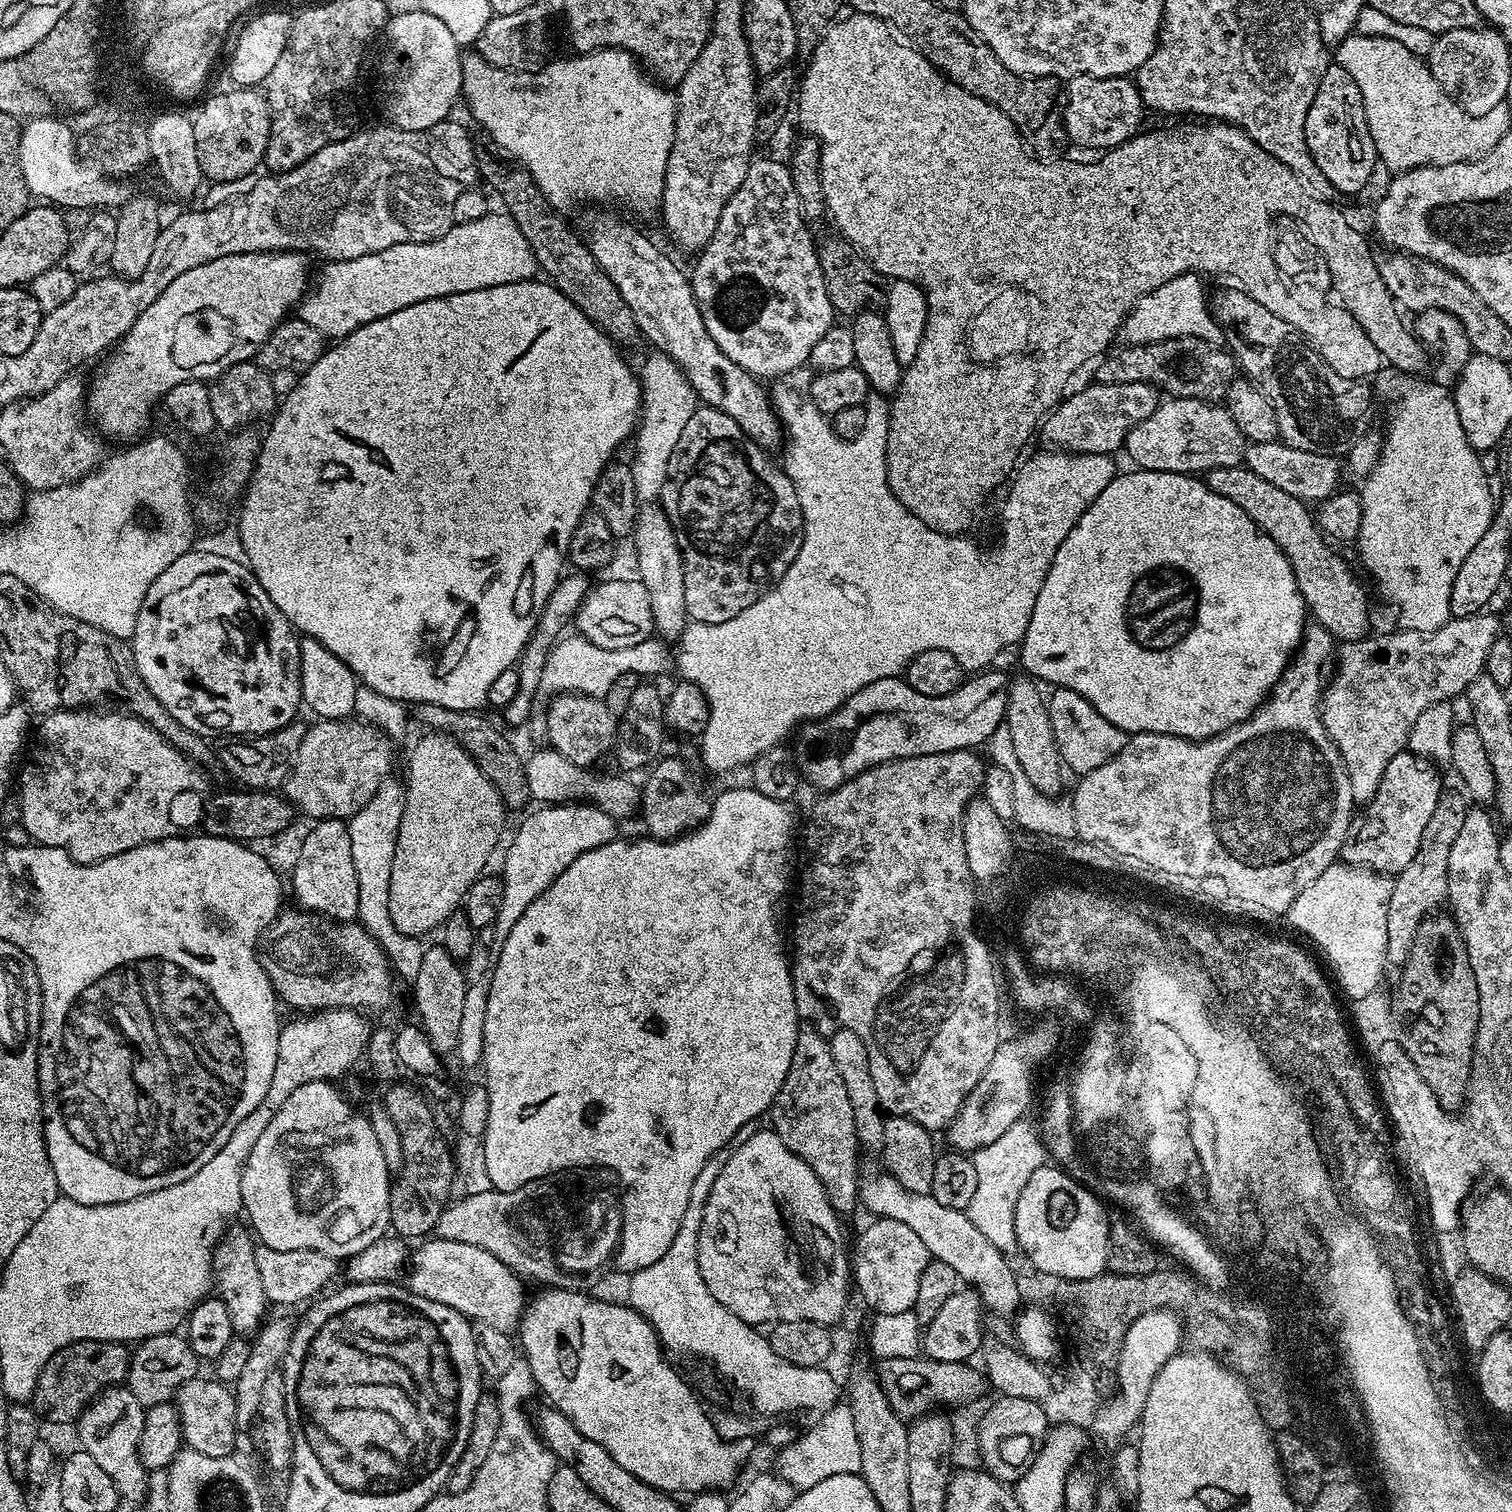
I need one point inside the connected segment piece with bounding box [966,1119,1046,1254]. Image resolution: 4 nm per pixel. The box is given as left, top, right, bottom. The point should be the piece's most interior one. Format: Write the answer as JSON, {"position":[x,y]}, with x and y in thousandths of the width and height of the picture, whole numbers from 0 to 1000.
{"position":[664,772]}

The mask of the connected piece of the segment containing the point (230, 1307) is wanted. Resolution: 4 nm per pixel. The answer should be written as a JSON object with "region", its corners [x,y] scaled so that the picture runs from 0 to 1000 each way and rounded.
{"region":[[[163,812],[152,812],[146,817],[140,827],[142,854],[152,869],[154,882],[167,882],[175,874],[175,865],[178,864],[178,861],[173,853],[173,843],[171,843],[170,823],[168,822],[167,815]]]}

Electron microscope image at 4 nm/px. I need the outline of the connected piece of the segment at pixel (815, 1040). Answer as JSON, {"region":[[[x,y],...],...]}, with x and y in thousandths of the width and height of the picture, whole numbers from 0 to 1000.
{"region":[[[536,679],[530,679],[525,692],[525,700],[522,700],[522,708],[520,708],[520,713],[511,729],[510,738],[510,748],[513,749],[521,760],[536,771],[536,774],[538,774],[550,800],[559,803],[567,799],[570,762],[566,753],[565,734],[544,682]]]}

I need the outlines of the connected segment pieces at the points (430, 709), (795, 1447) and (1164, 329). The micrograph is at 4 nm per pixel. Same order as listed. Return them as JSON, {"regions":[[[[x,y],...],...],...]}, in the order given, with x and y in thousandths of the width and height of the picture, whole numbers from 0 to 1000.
{"regions":[[[[278,466],[274,469],[275,474],[281,479],[281,482],[288,485],[298,487],[302,489],[313,501],[315,506],[321,512],[321,515],[329,522],[331,528],[337,535],[344,534],[347,531],[350,531],[351,527],[349,521],[349,509],[347,503],[339,495],[339,492],[325,479],[322,479],[315,471],[304,471],[295,470],[292,467]]],[[[543,936],[535,947],[530,946],[526,952],[513,961],[513,976],[519,979],[523,984],[531,985],[536,983],[541,983],[546,978],[552,978],[552,975],[567,975],[570,970],[570,959],[567,956],[567,948],[562,943],[558,944],[548,944],[551,937]]],[[[790,180],[782,181],[751,199],[742,215],[744,226],[746,228],[760,228],[780,222],[806,226],[808,222],[807,214],[802,208],[798,196],[796,198],[796,190],[794,188],[794,185],[794,183]]]]}

